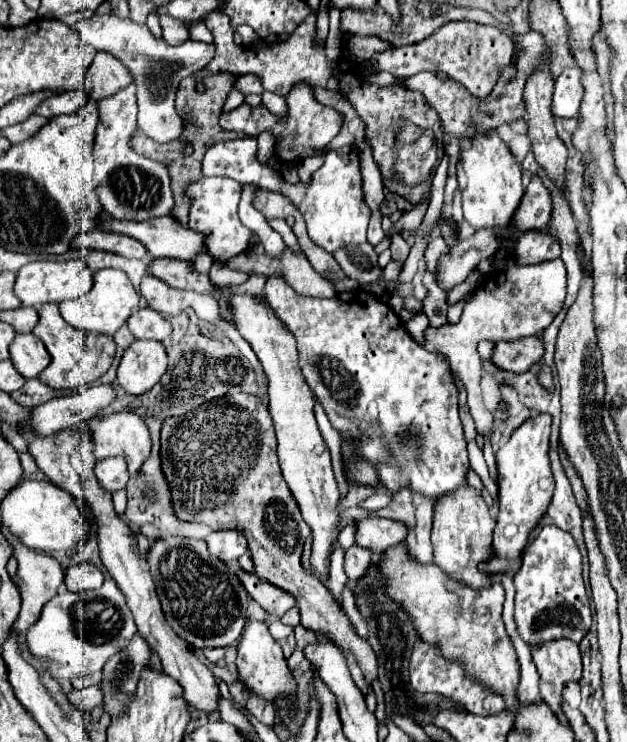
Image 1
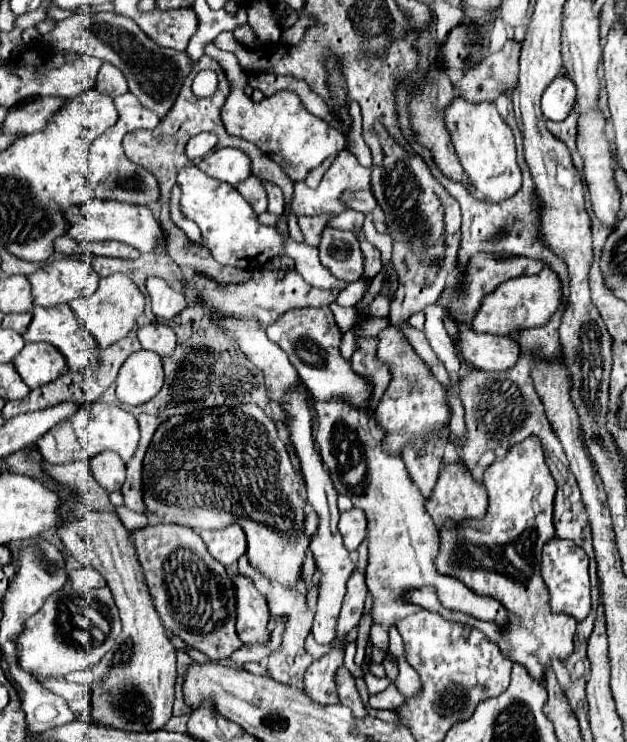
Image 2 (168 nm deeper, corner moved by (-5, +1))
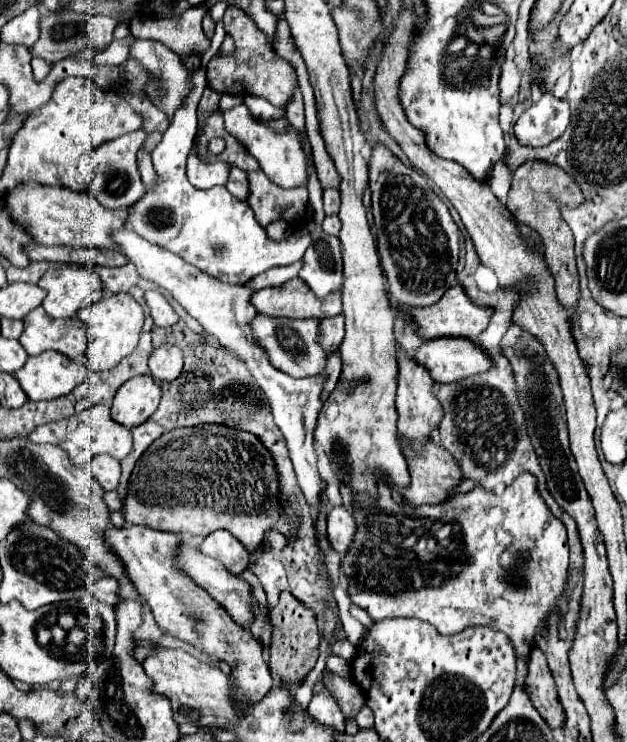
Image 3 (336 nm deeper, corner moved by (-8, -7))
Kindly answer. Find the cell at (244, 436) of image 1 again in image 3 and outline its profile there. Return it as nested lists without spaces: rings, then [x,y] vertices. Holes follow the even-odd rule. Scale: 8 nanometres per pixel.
[[[198,425],[192,429],[168,431],[144,451],[134,465],[122,505],[128,525],[146,525],[158,531],[190,533],[200,537],[206,537],[218,529],[226,529],[252,553],[264,543],[266,531],[270,531],[276,523],[278,495],[274,461],[264,445],[260,445],[256,435],[220,425]]]

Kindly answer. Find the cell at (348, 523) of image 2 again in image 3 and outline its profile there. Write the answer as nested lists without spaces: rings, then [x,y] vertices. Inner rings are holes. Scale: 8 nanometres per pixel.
[[[334,507],[328,513],[326,523],[328,523],[328,541],[330,541],[332,549],[338,551],[340,555],[344,555],[350,541],[352,541],[352,533],[356,529],[356,523],[352,521],[352,515],[344,507]]]

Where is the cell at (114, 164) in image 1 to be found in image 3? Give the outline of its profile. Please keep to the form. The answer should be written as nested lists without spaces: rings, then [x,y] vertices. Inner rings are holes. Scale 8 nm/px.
[[[136,131],[136,133],[128,133],[116,141],[108,141],[96,149],[92,149],[86,159],[90,163],[90,183],[88,183],[88,195],[94,197],[102,207],[108,209],[116,209],[122,207],[126,209],[128,205],[136,203],[142,193],[144,193],[144,185],[140,181],[140,173],[138,173],[138,165],[136,165],[136,151],[142,147],[146,139],[146,131]]]

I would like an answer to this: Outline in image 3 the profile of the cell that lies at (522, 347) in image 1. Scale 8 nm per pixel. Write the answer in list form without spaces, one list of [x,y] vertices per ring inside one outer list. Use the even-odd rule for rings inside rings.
[[[438,337],[438,339],[424,341],[416,351],[410,353],[410,357],[414,357],[414,361],[418,365],[428,369],[434,383],[462,381],[464,377],[470,377],[470,373],[480,373],[480,371],[492,367],[486,353],[476,349],[468,339],[460,339],[460,337]]]

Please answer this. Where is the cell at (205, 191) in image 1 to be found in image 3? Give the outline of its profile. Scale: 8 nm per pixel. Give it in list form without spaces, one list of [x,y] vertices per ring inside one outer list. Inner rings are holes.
[[[204,69],[190,71],[190,81],[196,85],[196,93],[188,97],[188,105],[176,113],[176,121],[172,121],[162,141],[152,151],[156,185],[148,187],[144,195],[128,207],[126,223],[144,239],[182,257],[186,263],[198,267],[200,271],[232,285],[244,285],[262,271],[298,261],[312,243],[312,233],[292,233],[284,241],[272,241],[256,221],[250,205],[230,195],[226,187],[200,191],[188,183],[186,157],[190,153],[198,125],[196,105],[208,85]],[[168,157],[172,159],[168,161]]]

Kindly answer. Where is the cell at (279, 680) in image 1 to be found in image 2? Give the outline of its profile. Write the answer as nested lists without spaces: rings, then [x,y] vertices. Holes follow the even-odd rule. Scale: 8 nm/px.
[[[233,577],[237,583],[237,635],[245,645],[265,645],[269,643],[269,607],[265,597],[255,589],[253,581],[247,577]]]

